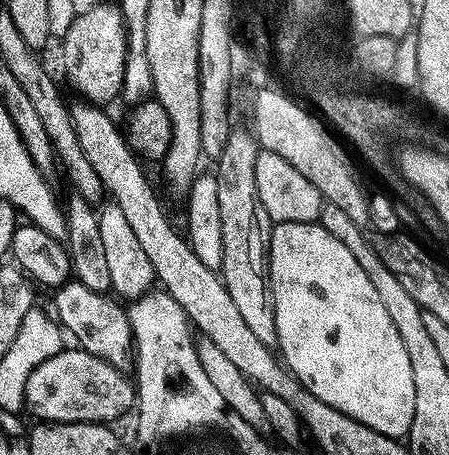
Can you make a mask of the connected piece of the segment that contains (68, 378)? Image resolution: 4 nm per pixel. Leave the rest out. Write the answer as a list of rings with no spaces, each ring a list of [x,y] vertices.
[[[85,353],[78,355],[58,354],[40,365],[31,375],[26,389],[26,407],[39,415],[39,420],[47,423],[69,423],[70,395],[78,403],[90,403],[85,418],[99,425],[113,424],[118,410],[133,412],[136,407],[136,387],[133,382],[125,379],[125,374],[116,373],[111,363],[97,359]]]

